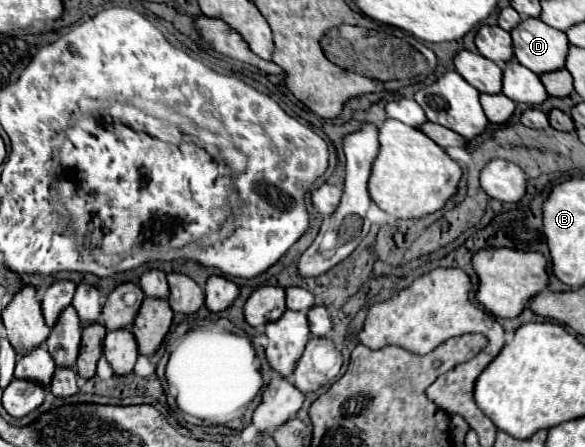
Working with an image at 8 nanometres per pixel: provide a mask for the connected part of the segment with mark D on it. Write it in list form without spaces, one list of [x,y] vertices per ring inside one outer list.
[[[522,18],[518,28],[512,28],[512,48],[516,60],[536,74],[564,68],[568,38],[564,32],[550,28],[538,18]]]

